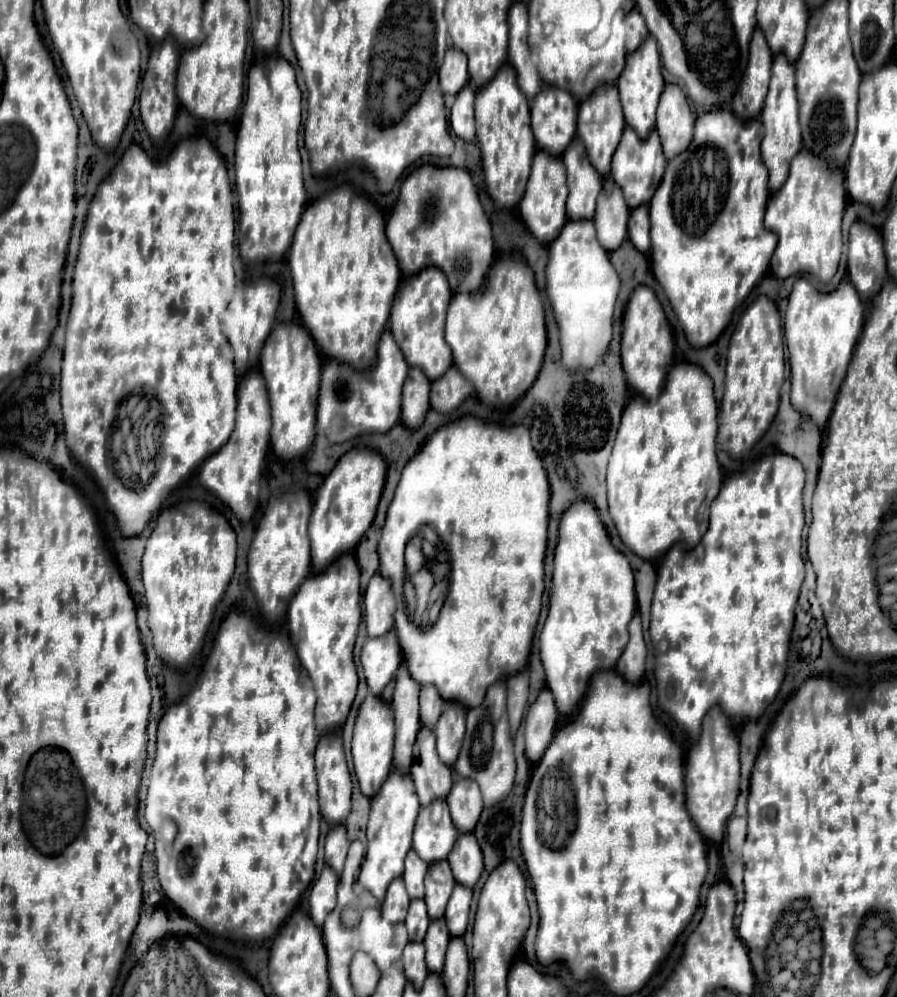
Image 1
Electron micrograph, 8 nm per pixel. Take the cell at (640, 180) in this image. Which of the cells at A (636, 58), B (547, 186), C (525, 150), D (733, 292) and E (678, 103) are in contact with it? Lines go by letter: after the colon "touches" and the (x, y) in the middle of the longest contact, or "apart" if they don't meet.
A: touches (637, 133)
B: apart
C: apart
D: touches (659, 182)
E: touches (661, 144)

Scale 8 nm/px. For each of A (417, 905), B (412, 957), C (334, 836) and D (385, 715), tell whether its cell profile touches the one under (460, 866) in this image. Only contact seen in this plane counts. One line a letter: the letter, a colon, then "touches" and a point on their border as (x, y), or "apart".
A: apart
B: apart
C: apart
D: apart

